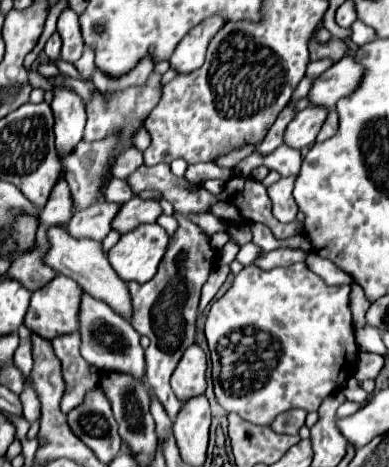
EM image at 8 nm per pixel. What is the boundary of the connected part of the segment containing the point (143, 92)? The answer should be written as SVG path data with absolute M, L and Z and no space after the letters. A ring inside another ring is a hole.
M155 72L151 74L151 78L147 80L147 86L143 88L135 88L135 90L123 90L123 94L103 94L103 92L97 92L89 102L87 102L87 126L85 126L85 140L99 140L99 138L105 138L107 134L123 128L123 138L115 150L121 152L125 144L131 142L131 136L133 132L143 126L147 114L157 106L159 102L159 96L161 96L161 90L159 90L159 80L161 76L157 76Z

